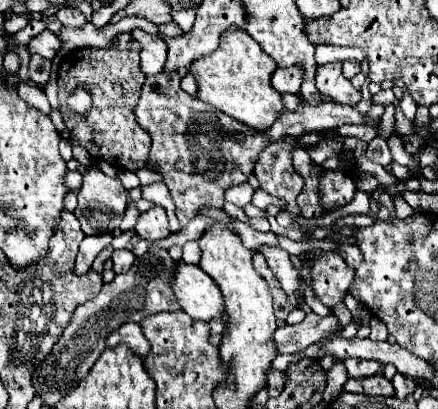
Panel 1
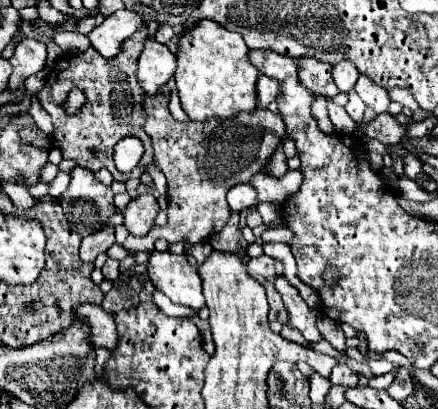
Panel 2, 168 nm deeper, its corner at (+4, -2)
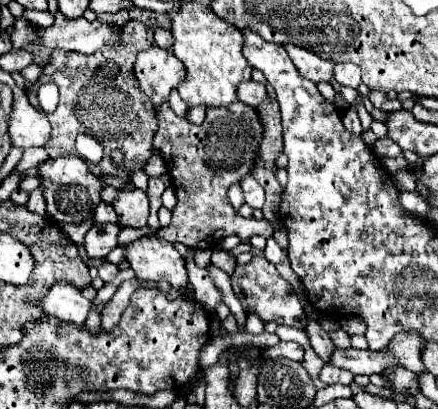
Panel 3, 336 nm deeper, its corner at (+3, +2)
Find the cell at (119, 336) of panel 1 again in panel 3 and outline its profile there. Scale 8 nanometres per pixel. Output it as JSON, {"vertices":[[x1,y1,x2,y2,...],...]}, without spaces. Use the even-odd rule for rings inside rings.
{"vertices":[[56,282,50,292,42,298,42,308,60,318,62,322,72,322,76,326,84,326,86,318,92,310,92,302,82,296,82,292,70,282]]}

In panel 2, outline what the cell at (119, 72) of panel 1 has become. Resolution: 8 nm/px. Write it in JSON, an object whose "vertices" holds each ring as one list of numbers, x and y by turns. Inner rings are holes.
{"vertices":[[143,24,123,46,117,58,103,58,101,54,95,54,95,50,85,50,85,52,67,52,59,58,59,62,53,66,49,72,45,86,39,90,37,100,41,108,51,116,53,128,63,132,63,142,57,144,65,160,73,160,83,168,89,168,89,156,87,150,89,146,99,150,97,160,93,160,95,168,107,168,111,174,115,174,115,164,113,164,113,146,125,138,125,136,137,136,145,144,143,158,137,166,137,170,145,170,153,162,153,150,151,150,151,140,143,132,143,122,145,122,145,110,143,110,143,100,145,92,137,82,137,58,143,50,143,42,147,40,147,24],[71,90,83,90,87,96,87,102,81,106,81,110,75,116,67,116,63,110,63,104,67,100,67,94]]}

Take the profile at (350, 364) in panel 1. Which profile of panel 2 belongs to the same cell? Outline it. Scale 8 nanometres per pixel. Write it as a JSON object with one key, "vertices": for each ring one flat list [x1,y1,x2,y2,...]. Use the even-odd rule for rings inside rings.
{"vertices":[[337,364,337,366,333,368,329,380,331,380,331,384,339,384,339,386,349,388,349,386,357,386,357,380,359,380,359,378,357,378,357,374,351,372,351,368,347,368,345,364]]}

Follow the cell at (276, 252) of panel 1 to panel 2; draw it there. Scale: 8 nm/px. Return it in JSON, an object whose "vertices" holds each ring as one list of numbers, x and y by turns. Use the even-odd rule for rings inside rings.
{"vertices":[[283,276,277,278,275,286,277,286,277,290,279,290,279,294,281,294,287,310,289,310,289,316,291,316,289,324,295,326,309,344,321,342,323,336,321,336,321,332,317,330,317,324,315,324,315,322,317,322,317,316,315,316,315,312,305,304,305,300,299,296,297,288,293,288,293,286,287,282,287,278,283,278]]}

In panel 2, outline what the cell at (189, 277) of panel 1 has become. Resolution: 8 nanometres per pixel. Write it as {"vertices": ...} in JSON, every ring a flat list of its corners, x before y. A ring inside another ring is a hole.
{"vertices":[[153,250,147,262,147,274,155,288,171,298,171,302,185,304,195,310,205,306,201,278,197,268,191,266,185,256]]}

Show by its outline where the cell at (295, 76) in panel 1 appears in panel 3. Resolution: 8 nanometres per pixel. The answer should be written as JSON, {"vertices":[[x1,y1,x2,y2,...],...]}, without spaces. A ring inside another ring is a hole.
{"vertices":[[248,80,238,86,238,100,248,106,256,108,260,102,266,102,266,98,268,98,268,92,266,92,266,84,262,82]]}

